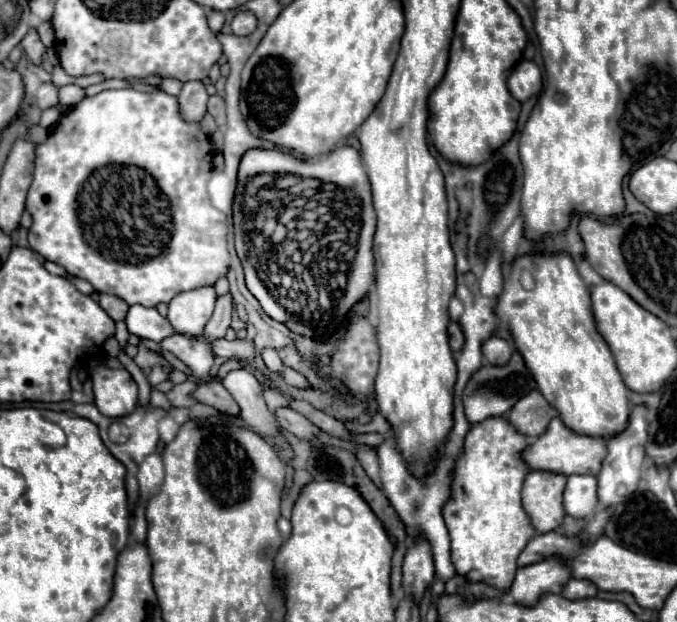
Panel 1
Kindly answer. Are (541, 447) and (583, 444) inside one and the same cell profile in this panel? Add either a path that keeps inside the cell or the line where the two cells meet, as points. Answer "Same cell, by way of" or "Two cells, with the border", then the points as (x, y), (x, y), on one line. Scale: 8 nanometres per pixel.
Same cell, by way of (565, 451)

